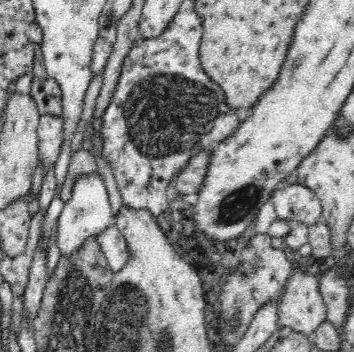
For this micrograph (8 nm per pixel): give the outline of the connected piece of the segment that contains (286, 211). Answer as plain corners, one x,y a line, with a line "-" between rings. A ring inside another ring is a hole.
299,182
280,186
274,191
272,201
279,220
289,220
295,225
305,223
309,227
319,223
322,217
317,193

